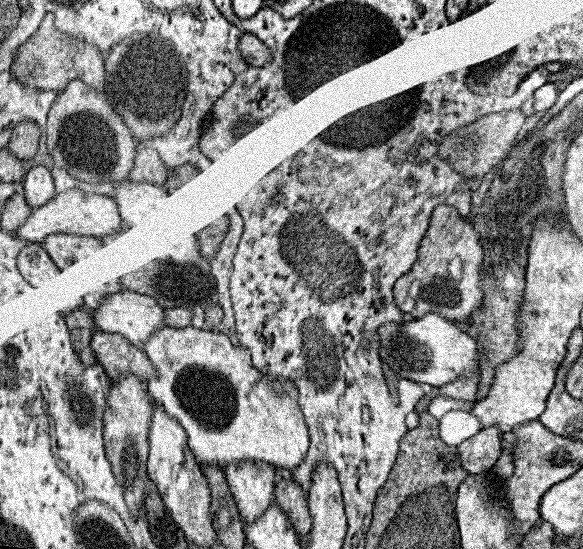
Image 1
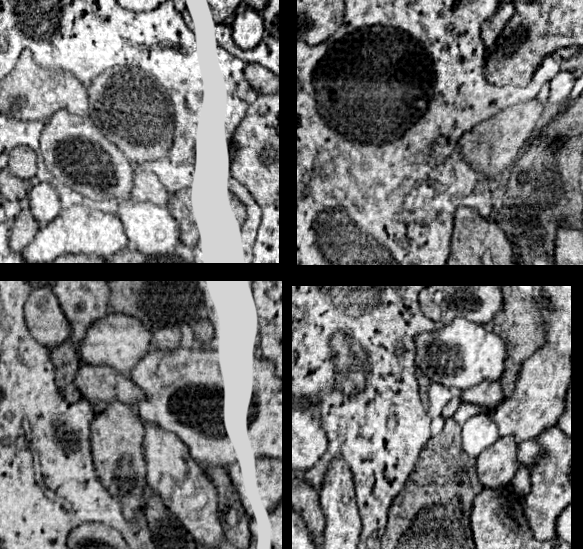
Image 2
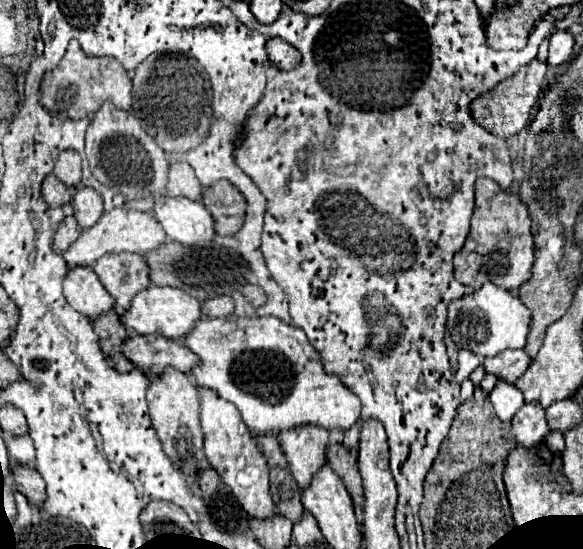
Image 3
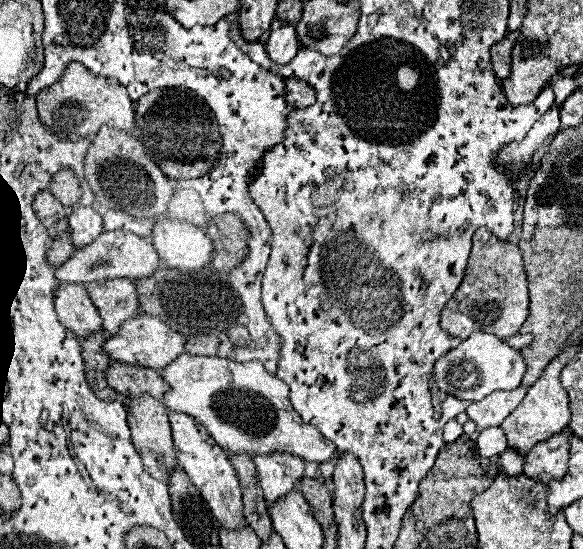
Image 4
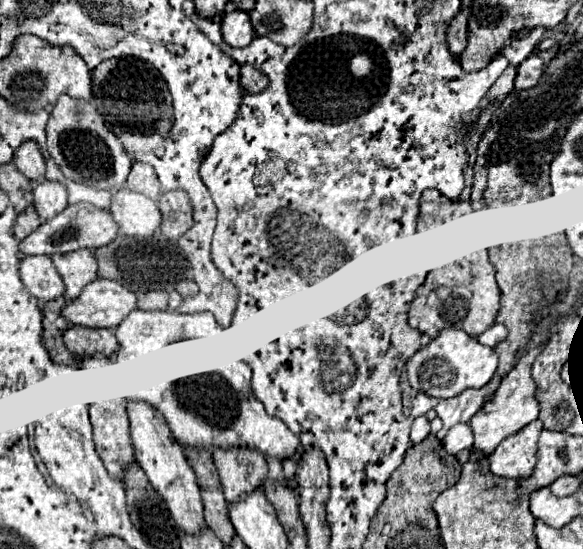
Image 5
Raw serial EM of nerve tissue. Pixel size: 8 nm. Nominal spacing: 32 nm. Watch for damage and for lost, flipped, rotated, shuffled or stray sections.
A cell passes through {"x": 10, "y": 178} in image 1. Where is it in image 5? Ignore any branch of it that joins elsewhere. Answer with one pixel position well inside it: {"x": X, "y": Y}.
{"x": 12, "y": 181}

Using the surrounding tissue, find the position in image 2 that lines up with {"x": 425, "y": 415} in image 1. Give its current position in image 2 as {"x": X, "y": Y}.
{"x": 449, "y": 421}

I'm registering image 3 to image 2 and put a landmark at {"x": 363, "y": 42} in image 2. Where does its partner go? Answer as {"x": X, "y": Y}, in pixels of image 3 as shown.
{"x": 359, "y": 11}

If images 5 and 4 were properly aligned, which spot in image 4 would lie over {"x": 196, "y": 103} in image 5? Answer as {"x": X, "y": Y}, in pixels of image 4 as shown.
{"x": 243, "y": 125}

